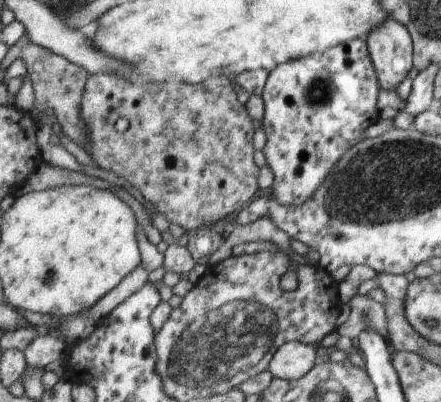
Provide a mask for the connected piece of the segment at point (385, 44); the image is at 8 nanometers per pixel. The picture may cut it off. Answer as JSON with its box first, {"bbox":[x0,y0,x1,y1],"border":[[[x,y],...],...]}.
{"bbox":[363,17,413,90],"border":[[[387,17],[363,39],[369,47],[379,86],[385,90],[395,89],[413,66],[413,40],[408,30],[400,22]]]}

